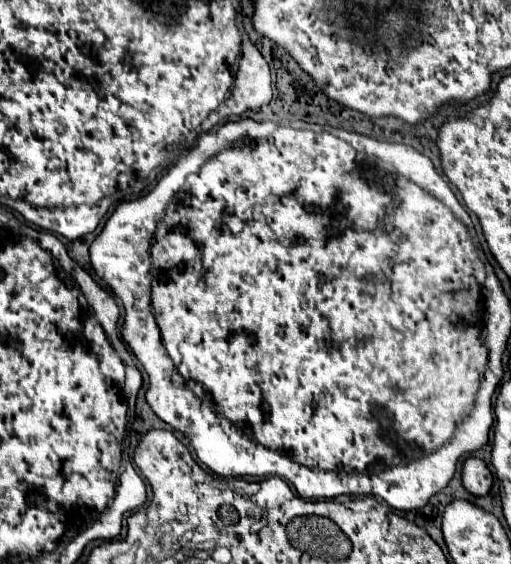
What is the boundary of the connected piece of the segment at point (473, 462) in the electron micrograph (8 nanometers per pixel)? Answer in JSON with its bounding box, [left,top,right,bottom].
[463,457,493,497]

